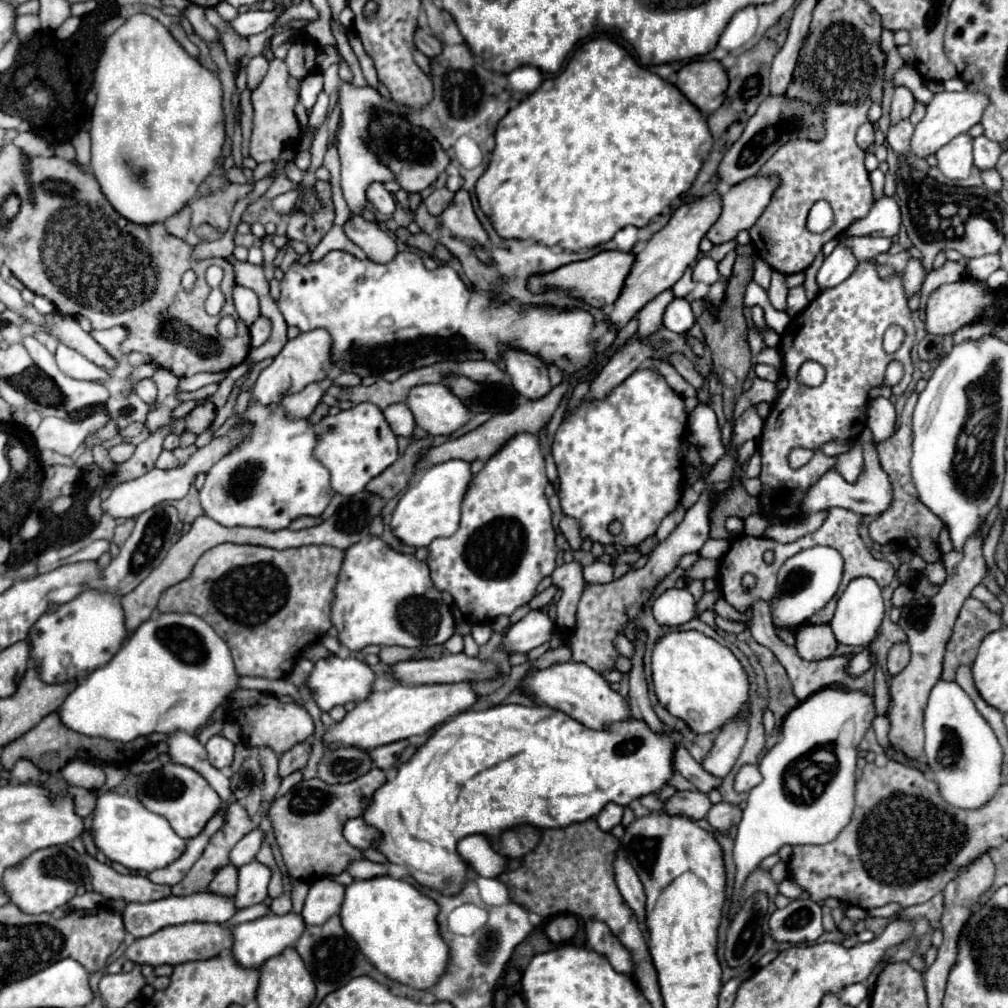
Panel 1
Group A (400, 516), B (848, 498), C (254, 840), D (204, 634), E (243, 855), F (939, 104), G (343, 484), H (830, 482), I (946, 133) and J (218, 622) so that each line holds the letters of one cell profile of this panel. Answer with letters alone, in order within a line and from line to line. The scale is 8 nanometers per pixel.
A
B H
C E
D
F I
G
J

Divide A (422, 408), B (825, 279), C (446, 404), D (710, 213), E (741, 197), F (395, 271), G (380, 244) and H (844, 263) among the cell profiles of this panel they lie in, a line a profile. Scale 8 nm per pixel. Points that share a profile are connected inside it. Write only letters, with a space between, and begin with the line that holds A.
A C
B H
D
E
F
G

